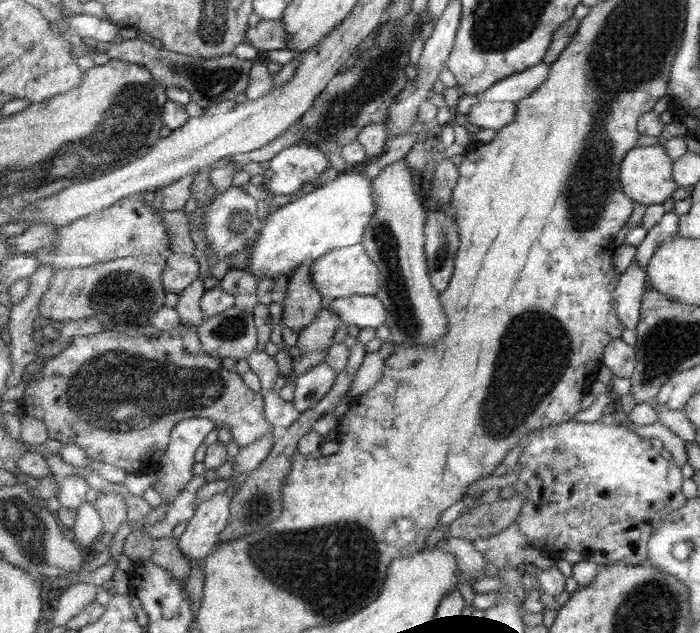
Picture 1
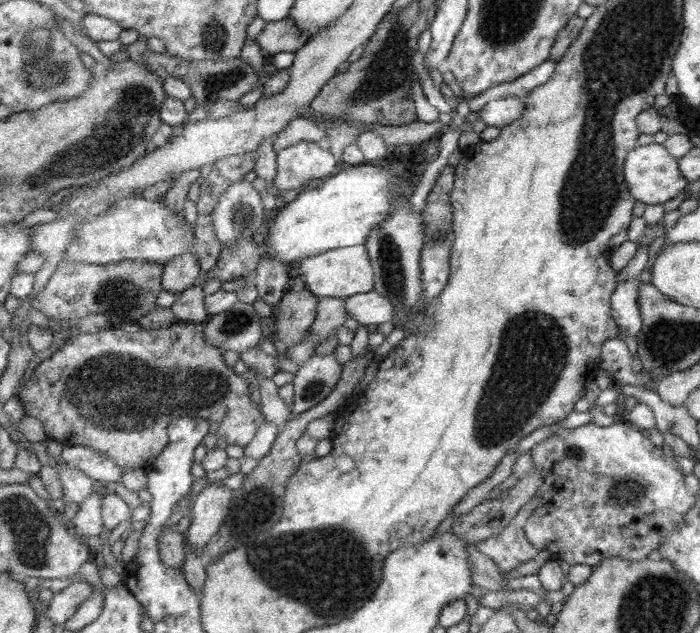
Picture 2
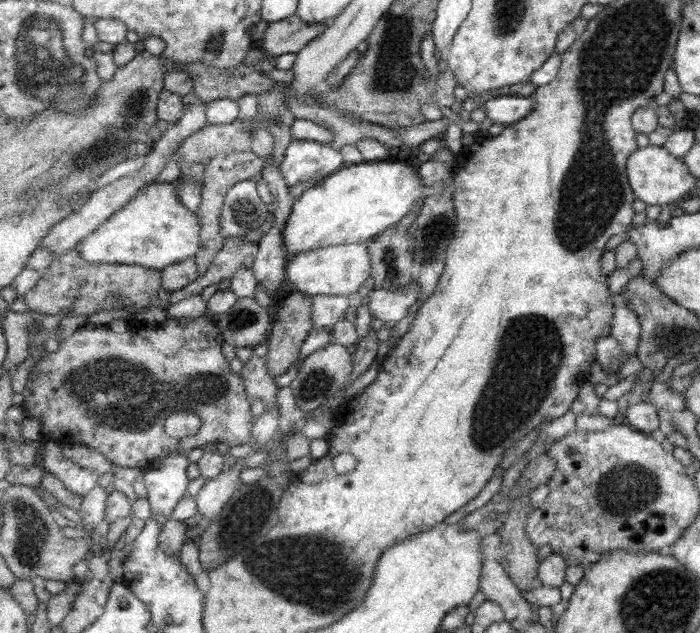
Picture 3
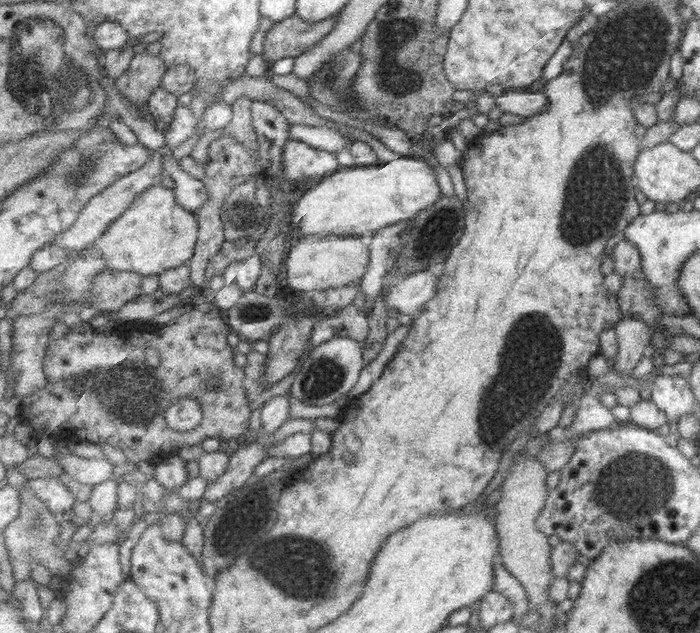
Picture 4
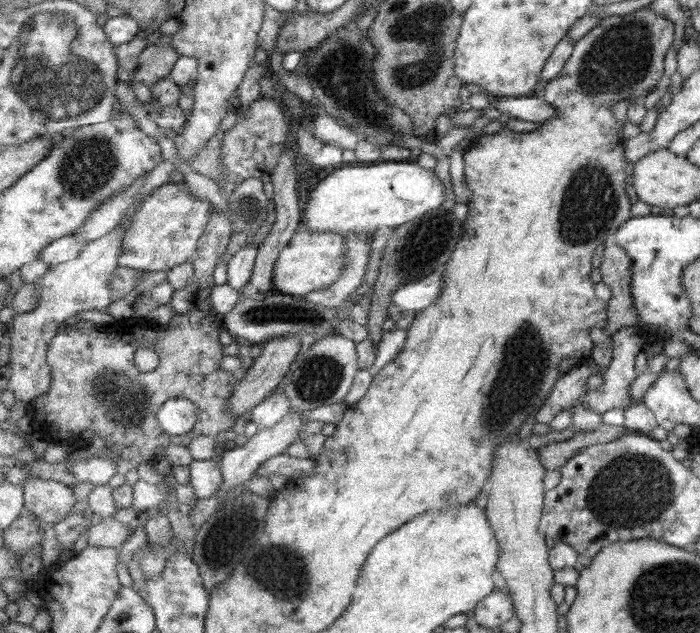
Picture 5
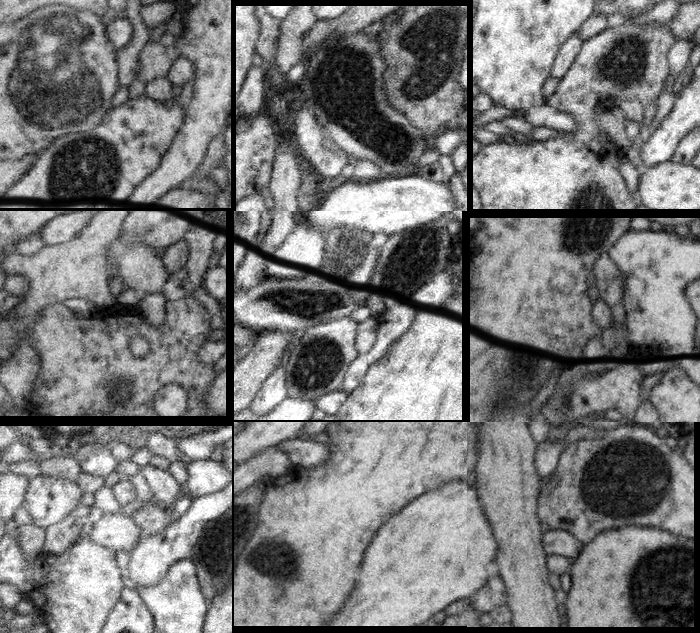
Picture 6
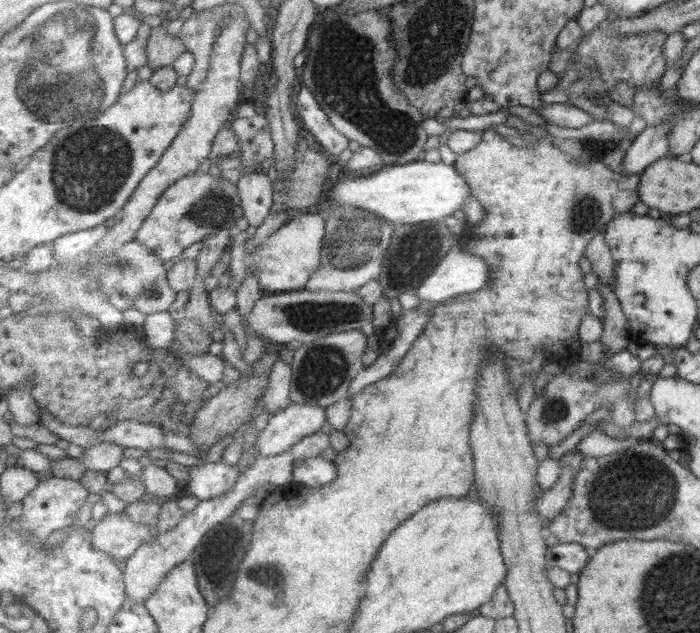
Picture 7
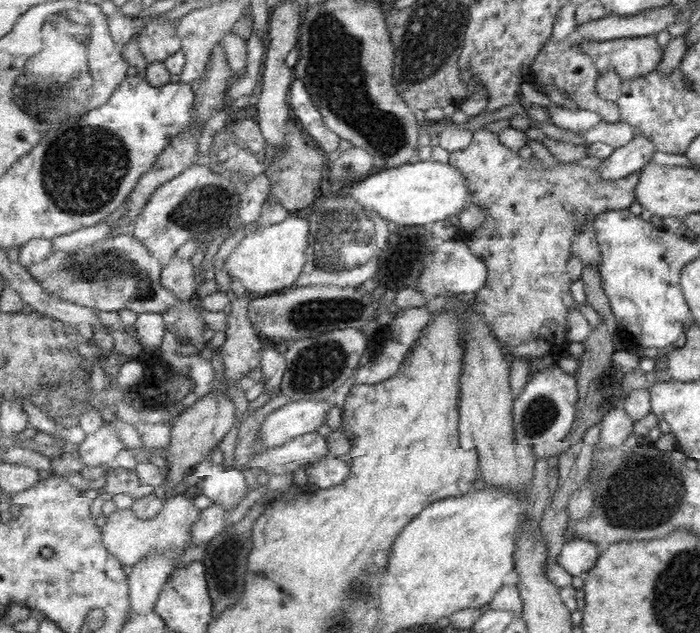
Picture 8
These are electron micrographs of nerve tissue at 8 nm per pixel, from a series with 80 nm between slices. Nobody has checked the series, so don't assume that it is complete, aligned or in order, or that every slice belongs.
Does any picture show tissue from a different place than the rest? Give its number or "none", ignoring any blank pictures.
none

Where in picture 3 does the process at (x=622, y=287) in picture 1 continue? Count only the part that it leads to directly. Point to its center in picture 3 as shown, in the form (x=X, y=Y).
(x=626, y=328)

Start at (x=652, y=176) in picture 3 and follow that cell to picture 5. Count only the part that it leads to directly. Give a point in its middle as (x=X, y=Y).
(x=662, y=180)

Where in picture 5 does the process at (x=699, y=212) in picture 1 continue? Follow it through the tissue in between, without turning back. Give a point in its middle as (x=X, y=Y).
(x=659, y=247)

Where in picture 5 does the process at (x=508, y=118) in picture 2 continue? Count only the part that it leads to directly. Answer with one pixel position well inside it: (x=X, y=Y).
(x=533, y=109)

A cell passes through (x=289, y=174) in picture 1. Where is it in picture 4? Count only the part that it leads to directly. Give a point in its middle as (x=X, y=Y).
(x=301, y=161)

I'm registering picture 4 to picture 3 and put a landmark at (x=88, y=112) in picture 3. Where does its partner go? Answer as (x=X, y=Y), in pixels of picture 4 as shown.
(x=83, y=116)

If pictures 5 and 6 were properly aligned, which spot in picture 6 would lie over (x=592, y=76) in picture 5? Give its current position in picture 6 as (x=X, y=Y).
(x=596, y=82)

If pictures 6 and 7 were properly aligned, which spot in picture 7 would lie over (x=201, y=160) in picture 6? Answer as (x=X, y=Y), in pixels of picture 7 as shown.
(x=206, y=152)

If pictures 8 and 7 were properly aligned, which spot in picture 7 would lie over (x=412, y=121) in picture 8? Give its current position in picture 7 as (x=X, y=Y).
(x=420, y=121)

